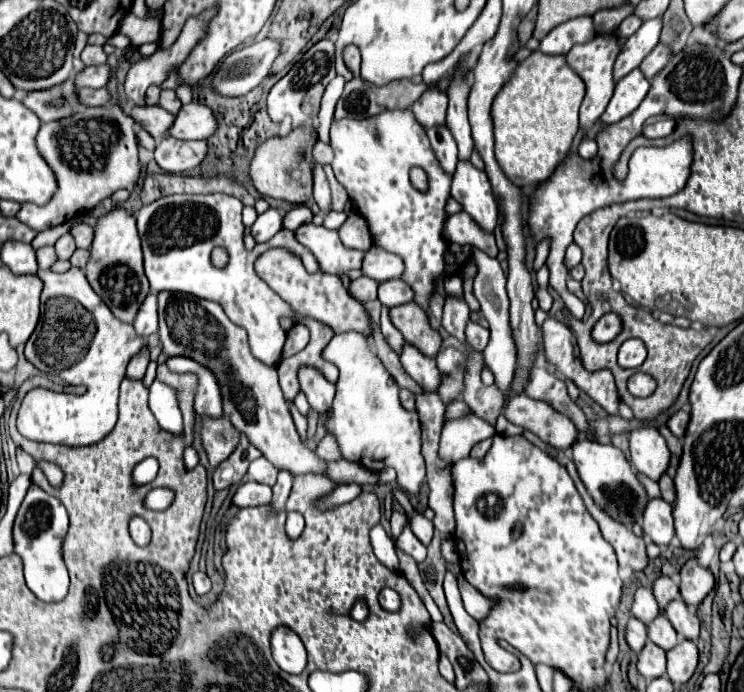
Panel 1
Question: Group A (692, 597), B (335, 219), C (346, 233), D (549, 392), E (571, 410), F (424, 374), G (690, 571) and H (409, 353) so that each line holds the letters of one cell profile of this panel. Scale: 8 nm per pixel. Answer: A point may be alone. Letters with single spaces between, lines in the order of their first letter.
A G
B
C
D E
F H

